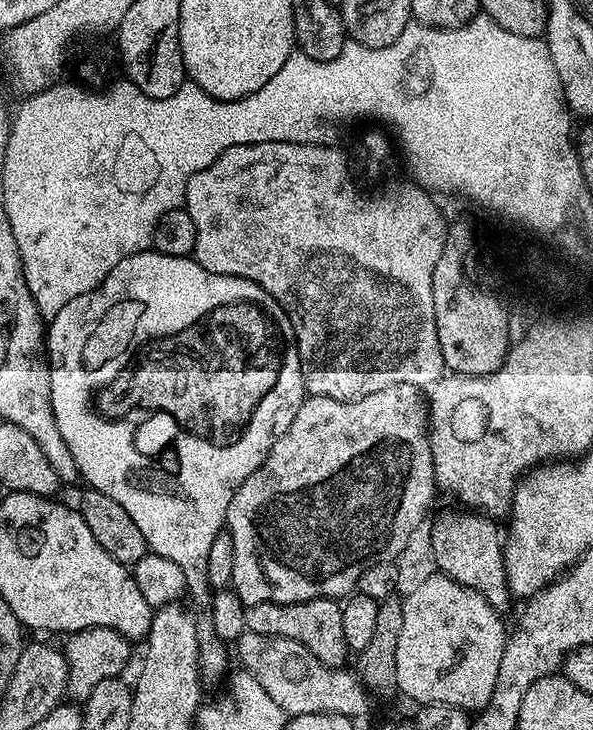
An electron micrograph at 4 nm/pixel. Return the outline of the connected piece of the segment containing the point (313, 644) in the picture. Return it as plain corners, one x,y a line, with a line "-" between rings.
307,600
297,604
254,604
246,614
246,629
263,636
290,638
306,650
310,650
331,668
345,663
344,655
349,655
346,646
346,633
342,630
342,607
334,600

